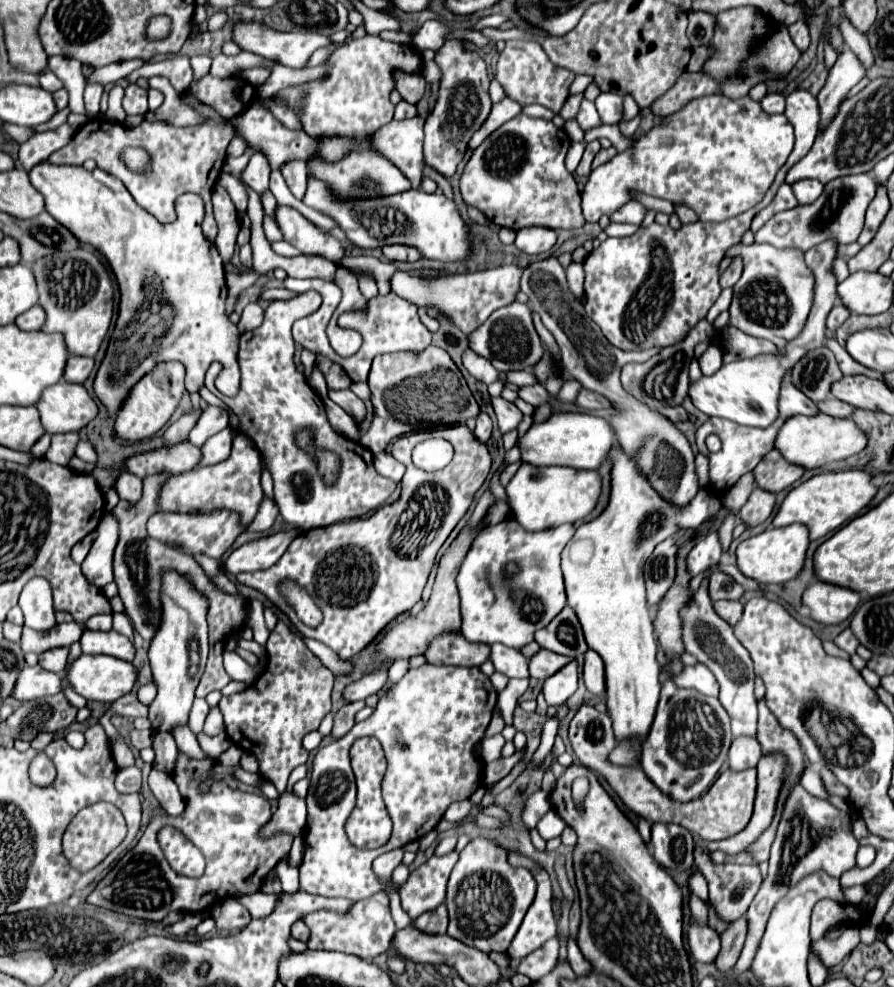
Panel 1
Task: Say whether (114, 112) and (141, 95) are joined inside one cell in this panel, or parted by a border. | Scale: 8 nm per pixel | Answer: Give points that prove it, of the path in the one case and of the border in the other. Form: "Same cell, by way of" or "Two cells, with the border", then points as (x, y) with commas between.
Two cells, with the border (125, 84), (124, 96), (122, 99), (122, 109), (128, 115)

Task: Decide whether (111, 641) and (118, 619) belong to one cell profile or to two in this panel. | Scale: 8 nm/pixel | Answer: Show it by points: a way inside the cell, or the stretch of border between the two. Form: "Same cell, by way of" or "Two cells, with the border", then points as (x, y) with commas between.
Two cells, with the border (112, 629), (119, 632), (119, 634), (123, 634), (123, 636), (130, 638), (131, 642), (133, 643)

